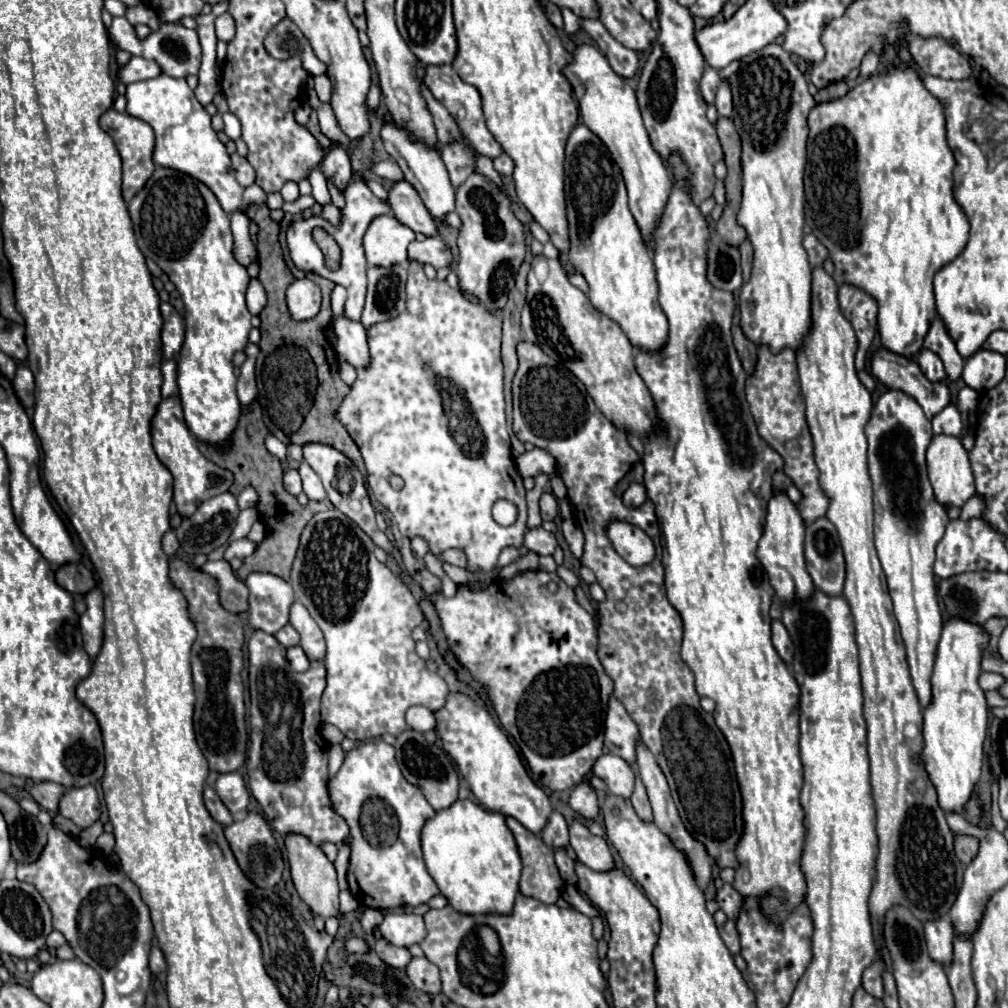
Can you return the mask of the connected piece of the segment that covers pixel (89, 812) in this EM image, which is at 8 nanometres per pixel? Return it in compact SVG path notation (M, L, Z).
M94 785L66 789L66 793L60 797L58 813L74 821L80 829L90 827L100 817L100 801Z

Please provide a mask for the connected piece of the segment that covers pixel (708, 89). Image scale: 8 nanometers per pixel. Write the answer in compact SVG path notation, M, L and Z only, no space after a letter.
M706 69L706 73L702 75L702 81L700 81L700 89L702 89L702 97L708 105L714 103L714 97L716 97L716 89L720 87L722 79L718 75L716 69Z

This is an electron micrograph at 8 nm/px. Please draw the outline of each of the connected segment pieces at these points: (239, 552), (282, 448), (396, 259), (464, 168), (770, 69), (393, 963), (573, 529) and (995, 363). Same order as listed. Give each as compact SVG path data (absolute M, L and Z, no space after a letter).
M238 539L238 541L232 541L232 543L226 547L224 559L226 559L226 561L230 561L230 559L234 559L234 557L244 559L244 557L252 555L254 551L256 551L256 543L252 543L250 539Z
M268 435L268 439L266 439L266 449L282 461L282 471L288 471L288 459L286 459L288 449L286 449L286 445L284 445L282 441L278 441L276 437Z
M392 215L376 217L366 235L364 249L370 265L400 265L408 261L408 245L414 241L414 231L400 225Z
M450 143L440 149L442 161L450 173L450 183L454 187L462 185L468 175L474 173L474 151L468 143Z
M768 43L764 49L754 51L740 59L738 81L730 83L734 97L734 125L742 139L742 207L738 211L738 225L748 233L754 247L752 277L740 289L740 327L744 335L756 345L766 343L774 353L786 345L794 351L802 347L804 333L810 329L810 281L812 267L802 247L804 237L804 165L806 165L806 117L816 105L808 91L808 83L798 67L792 63L790 53L778 43Z
M384 939L374 941L374 951L378 953L378 957L386 965L390 965L394 969L406 969L408 967L408 961L412 959L412 955L410 955L410 951L406 947L394 947L394 945L390 945Z
M566 519L562 523L562 533L564 533L566 543L570 545L570 551L580 559L582 557L582 549L584 549L584 535L582 535L580 527L572 519Z
M980 349L964 363L962 379L974 391L988 391L1004 379L1006 359L1000 353Z

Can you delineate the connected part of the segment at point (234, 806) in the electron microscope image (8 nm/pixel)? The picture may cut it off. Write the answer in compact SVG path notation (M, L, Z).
M238 771L220 775L214 785L214 791L218 793L218 797L222 799L222 803L228 807L228 811L232 815L240 815L242 811L246 811L250 795L248 795L244 779Z

